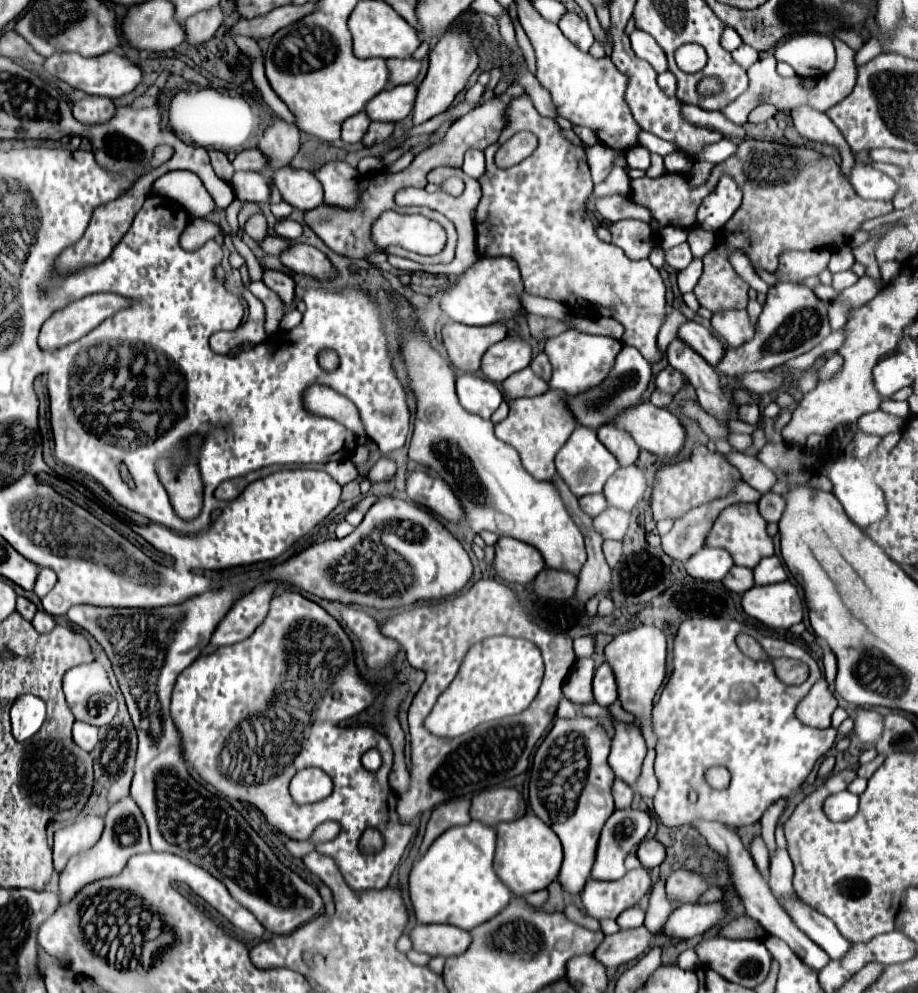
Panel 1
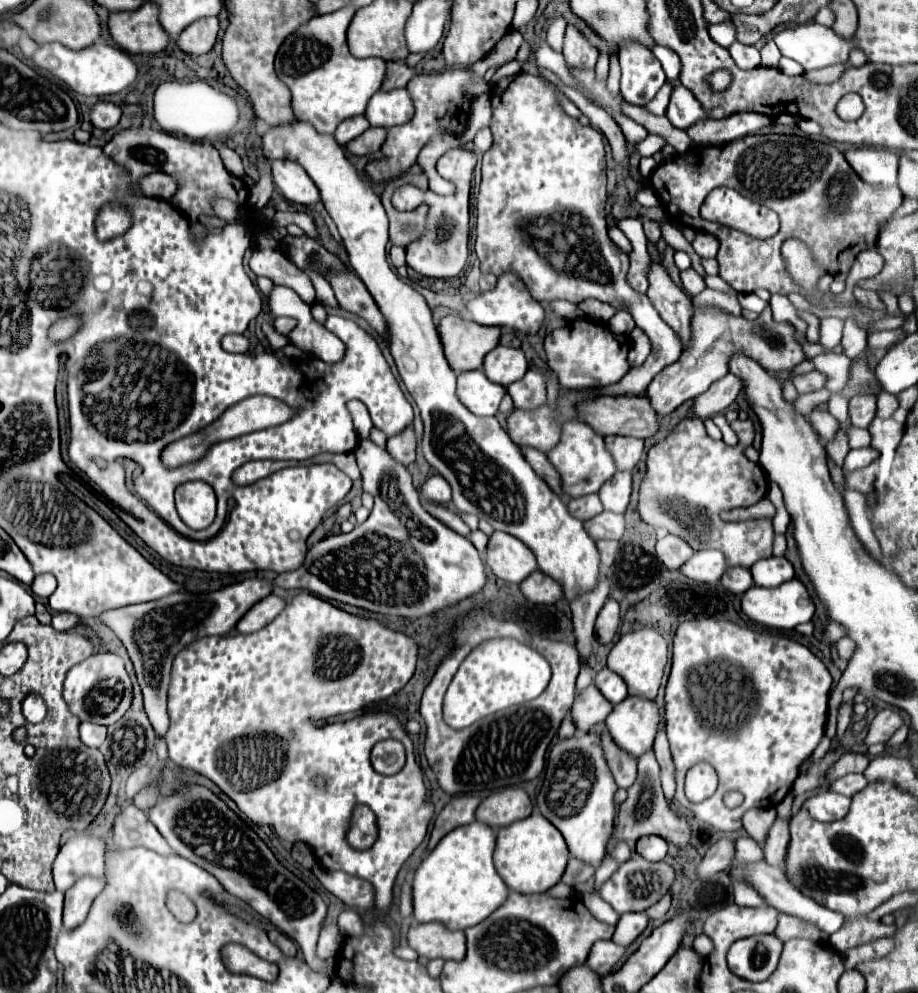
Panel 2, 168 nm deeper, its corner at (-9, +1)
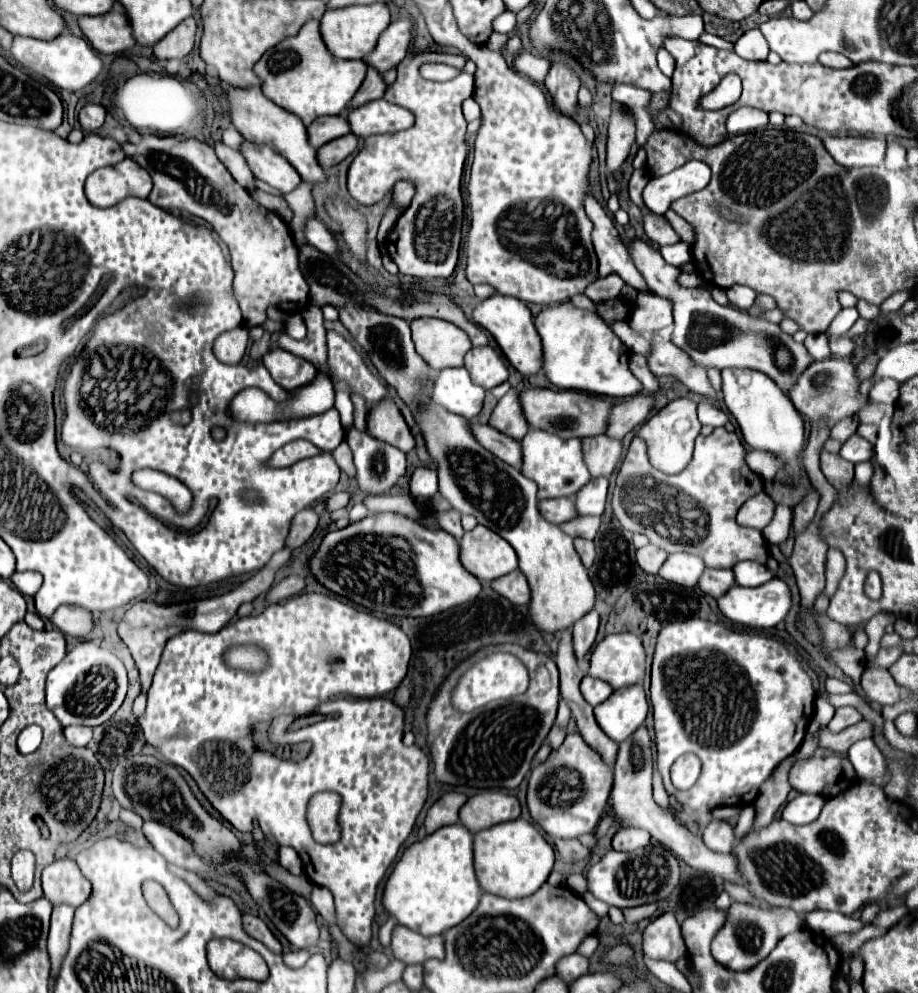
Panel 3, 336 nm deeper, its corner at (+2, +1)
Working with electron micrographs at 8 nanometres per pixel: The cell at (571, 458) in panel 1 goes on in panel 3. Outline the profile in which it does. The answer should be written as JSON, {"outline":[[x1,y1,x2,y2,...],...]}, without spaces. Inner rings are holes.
{"outline":[[531,428,527,432,527,436,521,440,521,446,523,446,521,474,527,476,529,480,537,482,539,500,575,496,591,480,591,474,589,474,587,464,583,460,581,440,579,438,563,440,563,438,559,438,559,436,551,434,551,432,543,432,543,430,533,430]]}

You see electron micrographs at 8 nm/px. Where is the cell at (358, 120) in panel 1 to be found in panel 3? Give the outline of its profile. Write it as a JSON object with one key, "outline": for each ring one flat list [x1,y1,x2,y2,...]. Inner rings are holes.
{"outline":[[321,116,307,128,307,132,309,132,309,142,315,148,321,148,331,140,349,134,351,128,345,116]]}

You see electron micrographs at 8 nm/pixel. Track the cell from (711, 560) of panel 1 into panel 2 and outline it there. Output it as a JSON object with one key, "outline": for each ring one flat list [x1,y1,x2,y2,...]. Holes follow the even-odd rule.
{"outline":[[698,550,682,566,680,572,696,582,716,584,726,572,726,558,718,550]]}

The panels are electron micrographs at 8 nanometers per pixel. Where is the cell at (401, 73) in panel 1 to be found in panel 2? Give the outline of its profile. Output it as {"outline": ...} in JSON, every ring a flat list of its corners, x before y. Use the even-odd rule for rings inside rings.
{"outline":[[386,62,386,78,380,90,388,92,388,90,404,88,412,76,414,76,414,70,408,68,404,62]]}

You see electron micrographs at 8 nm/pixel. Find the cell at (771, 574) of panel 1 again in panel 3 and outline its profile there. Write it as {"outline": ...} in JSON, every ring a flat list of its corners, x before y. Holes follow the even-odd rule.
{"outline":[[739,562,733,568,735,582,739,586,761,586,775,578,775,572,771,572,765,564,759,562]]}

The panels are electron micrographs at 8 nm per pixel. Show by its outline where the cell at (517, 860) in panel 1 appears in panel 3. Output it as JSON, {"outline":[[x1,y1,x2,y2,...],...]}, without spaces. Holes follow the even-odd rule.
{"outline":[[523,818,495,824,475,834,475,872,485,892,503,898,525,898,547,882,555,862,553,846]]}

